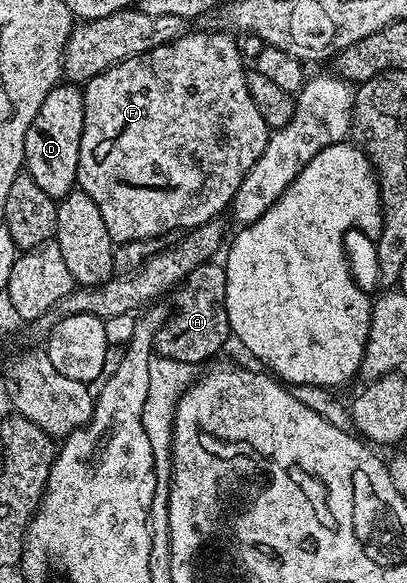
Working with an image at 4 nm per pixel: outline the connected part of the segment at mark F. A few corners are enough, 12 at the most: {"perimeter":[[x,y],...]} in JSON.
{"perimeter":[[188,30],[83,87],[116,244],[222,216],[267,145],[240,44]]}

